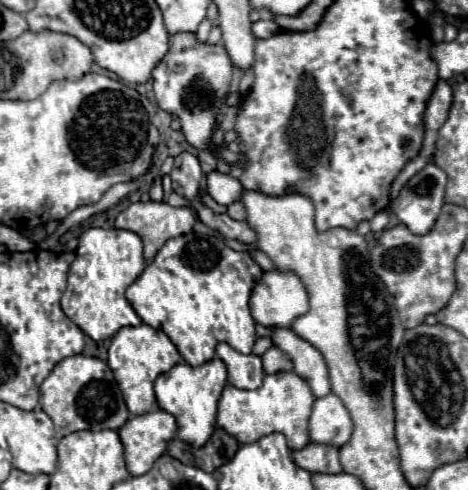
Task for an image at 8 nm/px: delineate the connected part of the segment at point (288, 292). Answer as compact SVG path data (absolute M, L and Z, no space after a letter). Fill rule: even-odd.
M273 269L273 271L265 271L261 275L261 279L255 283L255 287L251 291L249 307L251 307L251 315L257 323L261 323L265 327L289 327L295 317L307 313L309 297L307 297L307 289L305 289L303 281L299 281L299 277L295 273Z

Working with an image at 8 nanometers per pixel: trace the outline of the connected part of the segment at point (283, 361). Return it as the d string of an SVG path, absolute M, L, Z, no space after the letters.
M269 347L265 353L263 353L263 369L265 373L279 373L279 371L291 371L293 365L291 365L291 359L279 349L279 347Z

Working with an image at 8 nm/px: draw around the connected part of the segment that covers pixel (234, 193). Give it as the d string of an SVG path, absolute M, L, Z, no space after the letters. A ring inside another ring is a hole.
M213 171L207 175L207 189L209 189L209 195L219 205L229 205L229 203L239 199L243 185L231 175L223 175L219 171Z

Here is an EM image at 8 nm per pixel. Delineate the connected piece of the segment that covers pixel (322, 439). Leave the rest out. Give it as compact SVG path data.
M335 393L315 399L313 413L309 419L311 441L343 447L349 441L351 433L353 433L351 417L343 401Z

